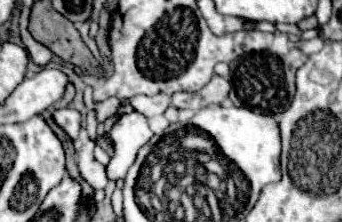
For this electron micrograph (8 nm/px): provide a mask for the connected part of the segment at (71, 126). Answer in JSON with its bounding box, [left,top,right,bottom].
[52,107,82,139]

